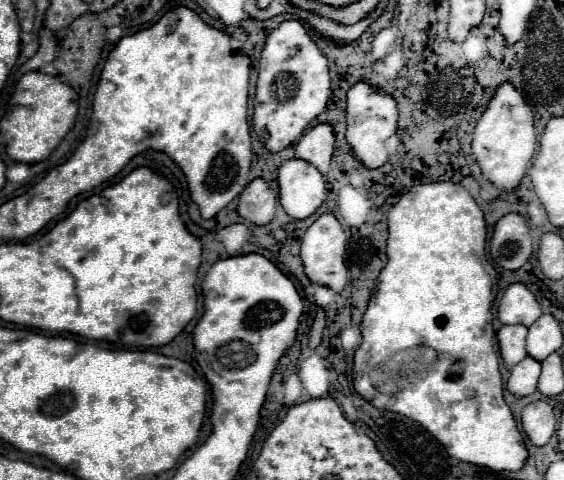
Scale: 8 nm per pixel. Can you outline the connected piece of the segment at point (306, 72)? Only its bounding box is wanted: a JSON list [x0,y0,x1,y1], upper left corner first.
[253,21,331,153]

